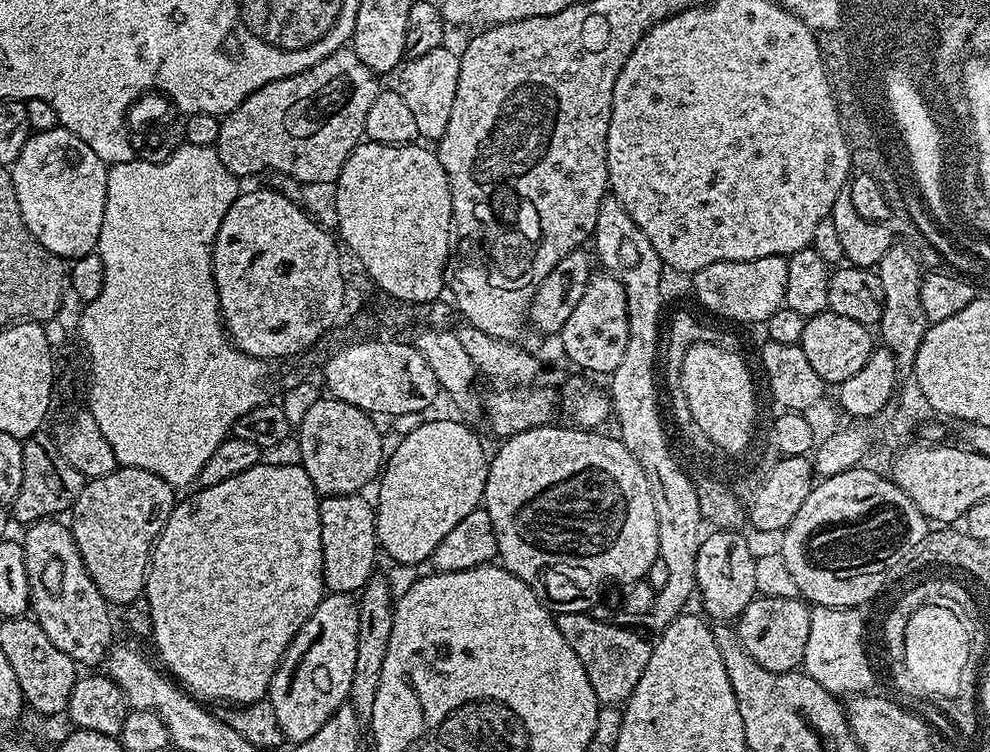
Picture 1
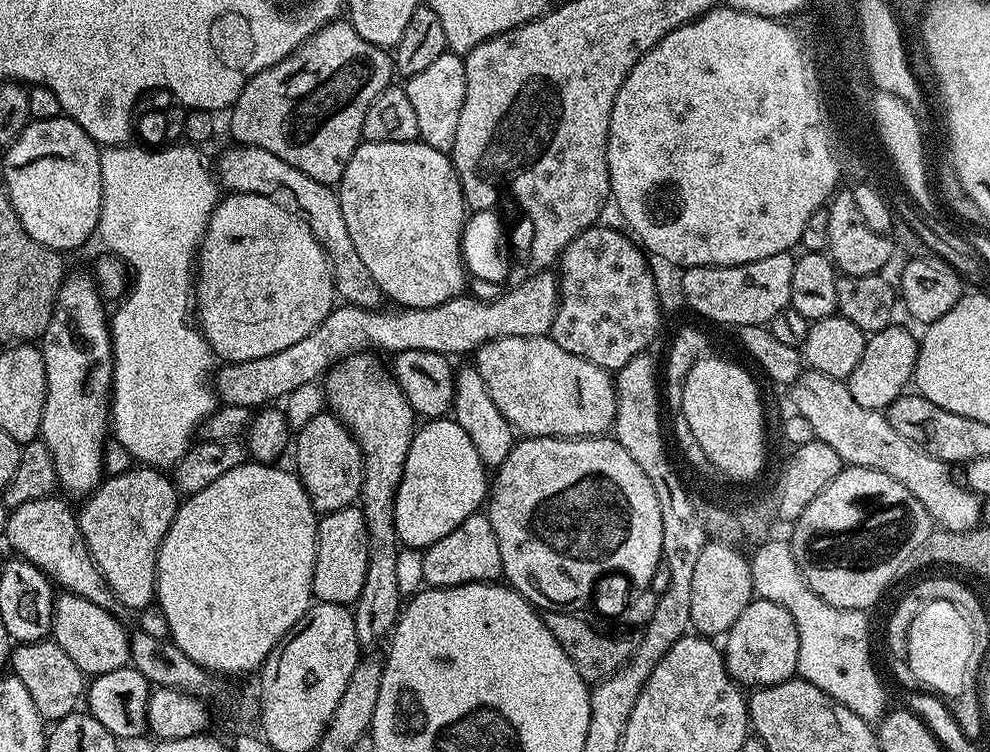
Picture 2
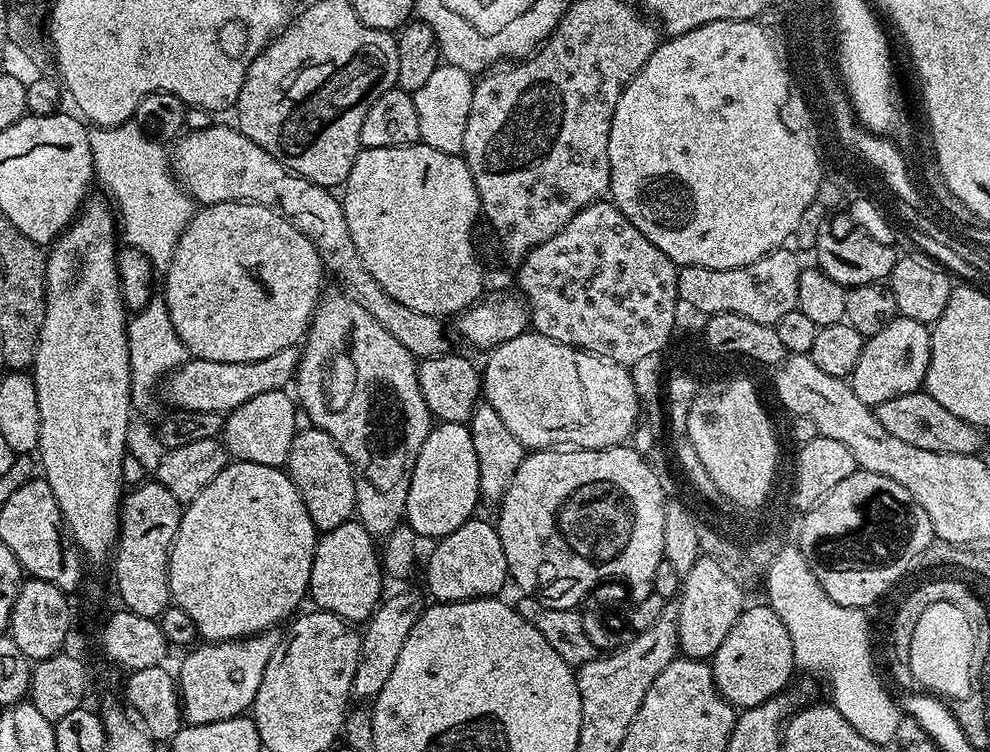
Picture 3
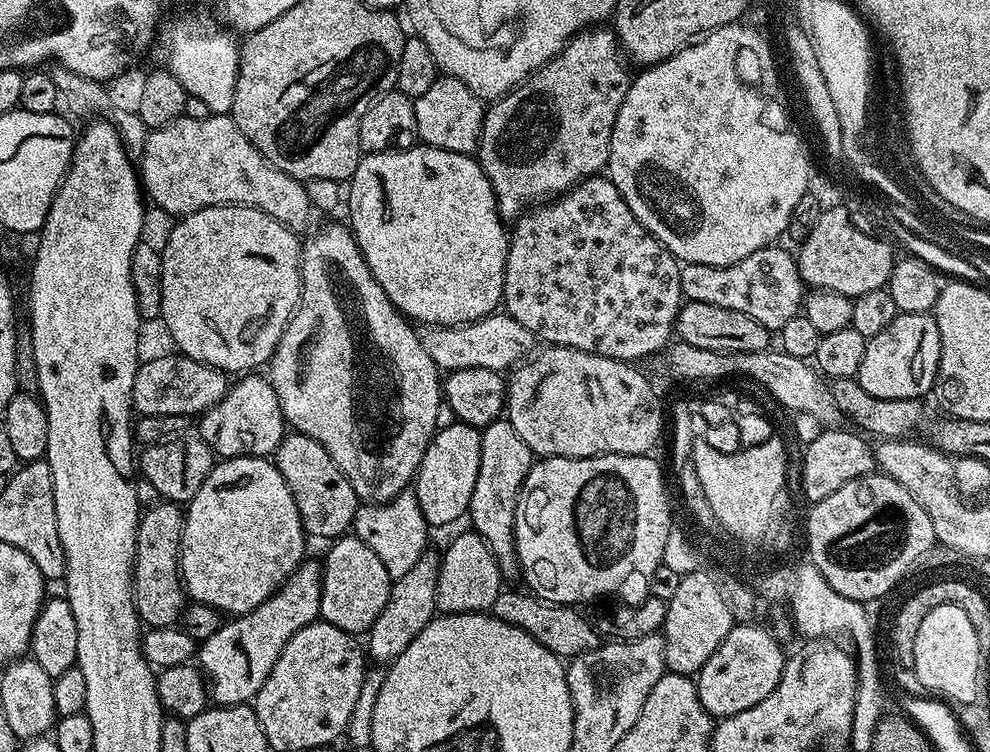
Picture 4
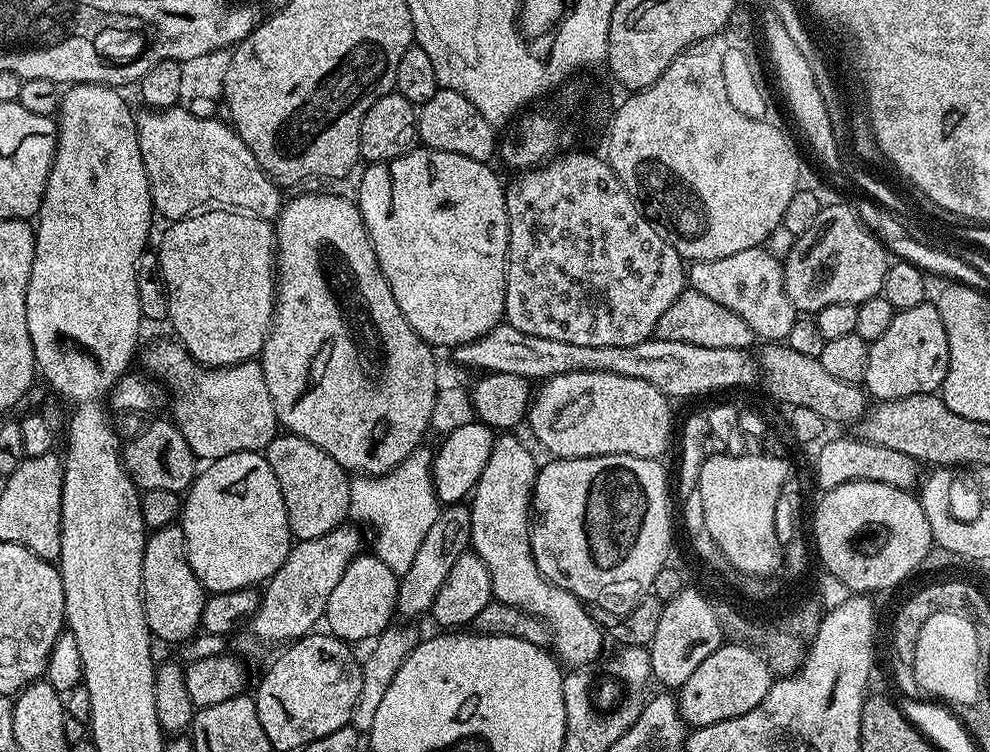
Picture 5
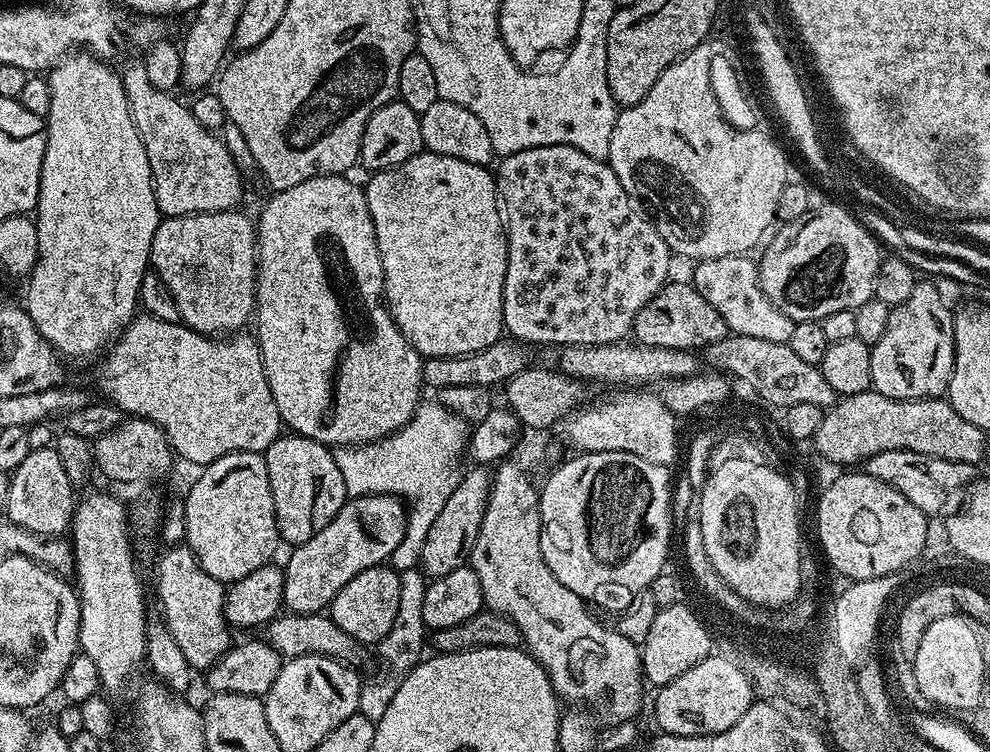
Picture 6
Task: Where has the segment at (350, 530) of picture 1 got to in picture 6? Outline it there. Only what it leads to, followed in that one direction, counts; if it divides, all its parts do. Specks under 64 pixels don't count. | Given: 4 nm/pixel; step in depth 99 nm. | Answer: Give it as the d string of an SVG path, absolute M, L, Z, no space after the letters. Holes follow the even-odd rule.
M391 566L362 570L358 578L350 578L332 599L330 617L334 623L356 640L360 646L376 646L386 637L397 617L400 573Z

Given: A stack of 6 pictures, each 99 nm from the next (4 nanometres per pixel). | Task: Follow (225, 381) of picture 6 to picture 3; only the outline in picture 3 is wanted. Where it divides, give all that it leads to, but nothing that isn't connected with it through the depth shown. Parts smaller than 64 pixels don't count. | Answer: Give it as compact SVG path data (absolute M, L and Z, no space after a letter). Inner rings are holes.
M270 390L250 398L250 402L242 402L242 406L224 416L222 443L229 457L233 461L245 460L271 468L287 465L290 442L294 442L298 431L296 412L298 416L297 401L284 390Z

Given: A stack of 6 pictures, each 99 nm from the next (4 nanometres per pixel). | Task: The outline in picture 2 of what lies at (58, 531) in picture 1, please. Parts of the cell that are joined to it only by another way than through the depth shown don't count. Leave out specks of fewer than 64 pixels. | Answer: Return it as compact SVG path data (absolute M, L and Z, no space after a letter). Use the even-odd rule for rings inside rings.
M65 591L55 597L52 606L51 639L56 641L66 655L72 659L74 666L82 672L85 668L111 668L118 670L125 667L131 658L131 642L129 629L110 615L102 606L94 606L94 602L86 602L86 598Z

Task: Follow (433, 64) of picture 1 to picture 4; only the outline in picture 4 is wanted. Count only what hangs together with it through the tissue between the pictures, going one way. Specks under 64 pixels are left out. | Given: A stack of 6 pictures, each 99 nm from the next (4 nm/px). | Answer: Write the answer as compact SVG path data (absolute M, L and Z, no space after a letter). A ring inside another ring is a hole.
M437 75L434 86L426 94L415 97L414 118L418 122L418 137L429 148L472 154L479 149L484 131L485 101L480 100L458 78Z

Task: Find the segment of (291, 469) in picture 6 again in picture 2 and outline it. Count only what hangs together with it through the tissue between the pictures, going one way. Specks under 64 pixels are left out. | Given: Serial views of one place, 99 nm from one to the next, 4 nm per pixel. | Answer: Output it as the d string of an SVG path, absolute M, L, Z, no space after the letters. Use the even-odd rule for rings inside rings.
M324 410L317 416L312 416L300 428L300 433L295 433L294 448L296 444L296 465L294 471L299 476L306 494L310 498L312 507L317 513L323 514L342 510L343 508L353 507L359 501L362 482L364 481L364 456L360 453L360 447L355 436L348 431L337 416L332 415L331 411Z

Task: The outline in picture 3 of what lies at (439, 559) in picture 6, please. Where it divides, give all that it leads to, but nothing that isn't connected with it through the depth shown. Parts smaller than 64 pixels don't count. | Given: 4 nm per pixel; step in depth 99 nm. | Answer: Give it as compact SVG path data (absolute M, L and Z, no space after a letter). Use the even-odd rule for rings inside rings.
M400 592L383 601L367 621L365 632L360 636L360 653L358 666L354 670L352 696L355 699L375 701L376 695L386 686L390 674L394 670L394 662L398 662L398 653L402 651L402 642L406 642L406 634L414 630L414 622L418 622L422 611L420 596L416 592Z

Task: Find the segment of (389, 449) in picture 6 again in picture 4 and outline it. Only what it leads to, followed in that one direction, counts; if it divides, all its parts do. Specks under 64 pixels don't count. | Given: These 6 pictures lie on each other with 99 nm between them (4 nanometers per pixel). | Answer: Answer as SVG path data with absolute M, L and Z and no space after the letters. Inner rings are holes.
M412 490L400 492L385 504L361 503L357 507L351 531L359 540L366 542L366 546L370 546L374 554L378 554L382 566L386 566L386 574L390 574L392 580L402 578L402 574L411 570L429 547L430 525L422 514L422 506L418 506L415 491Z

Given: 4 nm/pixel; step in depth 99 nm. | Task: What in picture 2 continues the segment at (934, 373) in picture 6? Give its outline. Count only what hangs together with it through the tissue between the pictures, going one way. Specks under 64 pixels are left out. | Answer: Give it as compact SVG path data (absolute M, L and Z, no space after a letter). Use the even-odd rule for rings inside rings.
M899 326L871 333L866 342L866 350L862 350L862 359L858 361L858 366L854 366L846 381L854 402L858 402L858 406L884 410L898 397L905 395L907 388L904 387L913 383L916 374L919 349L917 337L912 337Z

